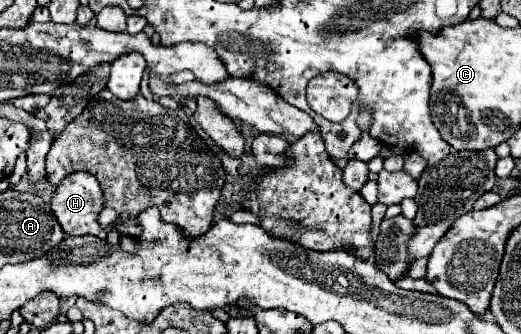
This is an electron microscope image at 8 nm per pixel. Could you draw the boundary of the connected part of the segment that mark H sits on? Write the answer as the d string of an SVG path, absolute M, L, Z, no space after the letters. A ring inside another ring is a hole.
M76 172L64 178L64 182L56 188L54 198L52 198L52 212L68 236L88 236L90 234L90 236L106 240L106 232L98 224L98 214L100 214L102 204L104 204L104 198L102 198L98 180L88 172Z

